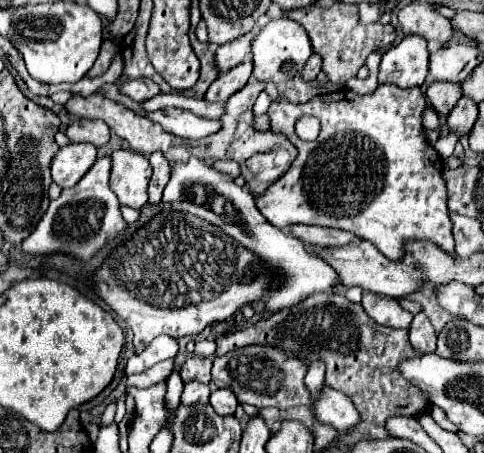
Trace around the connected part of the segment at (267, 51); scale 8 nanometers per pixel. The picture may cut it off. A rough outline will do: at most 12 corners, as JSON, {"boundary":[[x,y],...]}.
{"boundary":[[290,18],[252,42],[252,76],[272,84],[304,70],[312,42]]}

